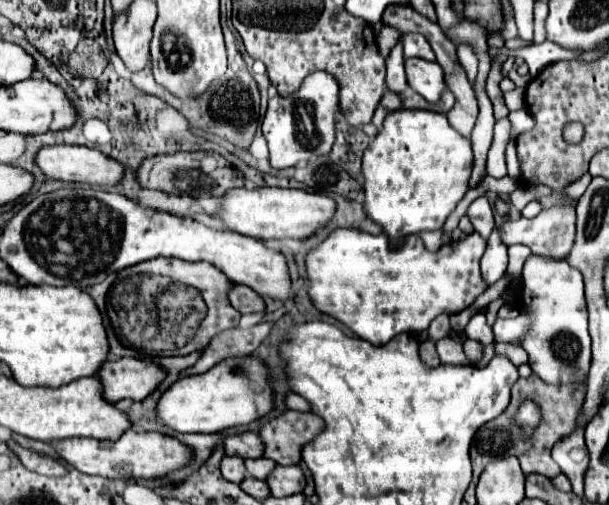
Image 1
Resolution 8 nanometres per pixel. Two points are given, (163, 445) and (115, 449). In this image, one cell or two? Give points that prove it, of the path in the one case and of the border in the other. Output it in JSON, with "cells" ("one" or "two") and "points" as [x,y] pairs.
{"cells":"one","points":[[138,454]]}

